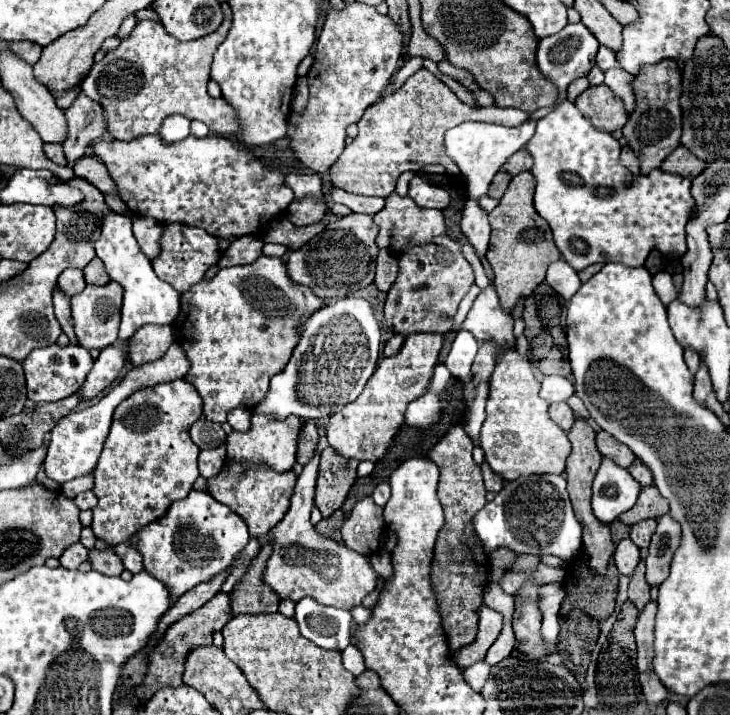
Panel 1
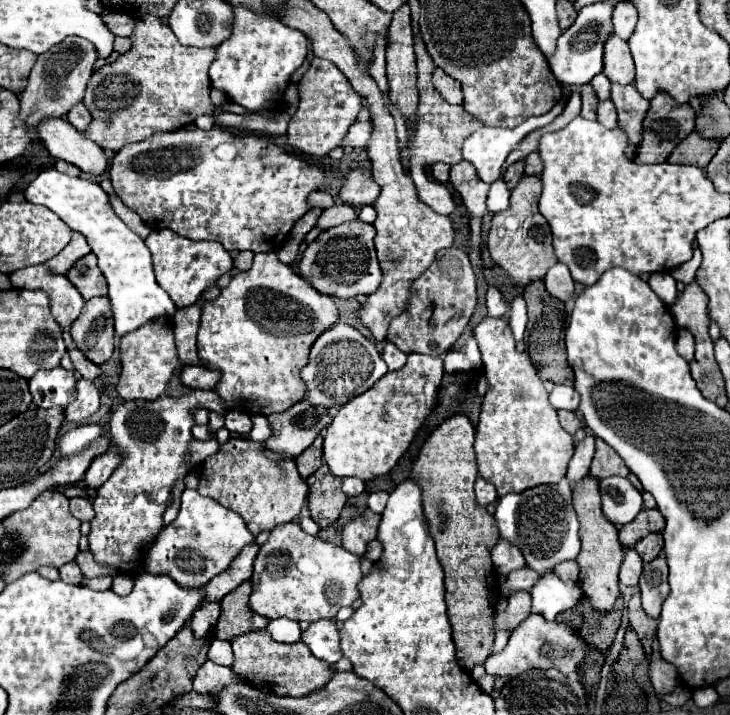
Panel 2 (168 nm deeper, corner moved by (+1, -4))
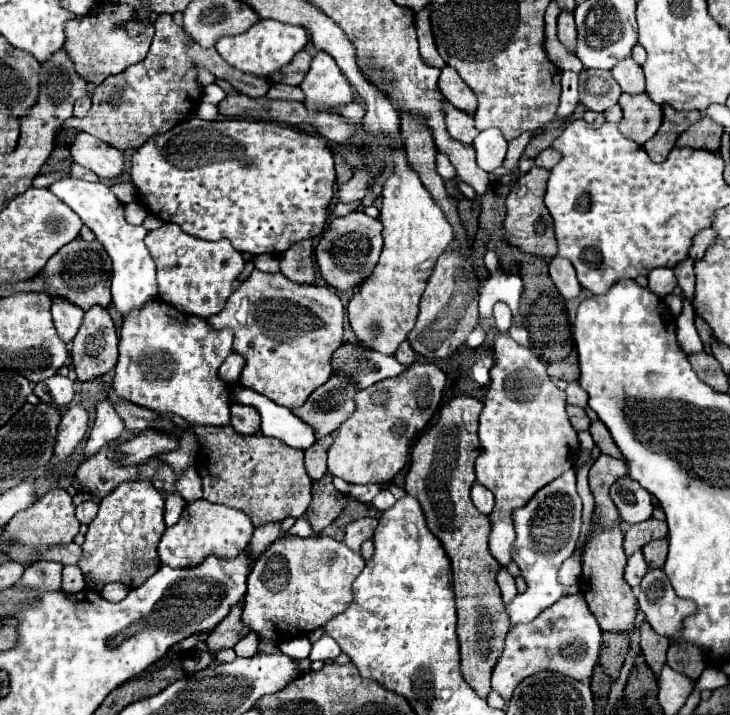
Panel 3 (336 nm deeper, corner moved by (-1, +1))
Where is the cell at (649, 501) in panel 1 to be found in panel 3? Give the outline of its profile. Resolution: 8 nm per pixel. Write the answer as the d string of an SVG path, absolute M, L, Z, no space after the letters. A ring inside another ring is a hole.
M650 518L648 522L632 524L624 534L624 550L630 556L630 554L642 550L644 544L648 544L650 540L666 538L666 534L668 534L668 526L666 526L664 520Z

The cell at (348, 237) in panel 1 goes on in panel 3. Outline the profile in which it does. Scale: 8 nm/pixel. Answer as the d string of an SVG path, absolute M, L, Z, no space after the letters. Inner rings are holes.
M356 210L344 218L334 218L322 232L322 238L314 250L316 264L322 278L336 290L352 290L360 286L374 270L382 250L382 224L376 218Z

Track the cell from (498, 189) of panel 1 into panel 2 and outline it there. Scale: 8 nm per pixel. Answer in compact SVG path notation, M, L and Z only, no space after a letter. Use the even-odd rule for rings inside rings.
M524 159L516 161L514 165L510 165L510 167L504 171L504 179L506 179L506 183L508 183L510 189L516 187L516 183L522 179L522 175L524 175Z

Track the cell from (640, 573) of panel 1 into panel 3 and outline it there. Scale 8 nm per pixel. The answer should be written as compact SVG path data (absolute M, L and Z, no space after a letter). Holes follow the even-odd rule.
M644 620L640 626L640 648L642 654L648 662L648 666L652 668L652 672L658 676L662 664L666 662L666 650L670 646L670 640L666 636L660 636L652 630L652 626Z

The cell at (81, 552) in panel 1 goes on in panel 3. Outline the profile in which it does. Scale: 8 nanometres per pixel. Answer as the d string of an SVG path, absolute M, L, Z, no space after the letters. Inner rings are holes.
M64 566L64 574L62 574L62 590L68 592L80 592L86 588L84 582L84 574L78 566Z

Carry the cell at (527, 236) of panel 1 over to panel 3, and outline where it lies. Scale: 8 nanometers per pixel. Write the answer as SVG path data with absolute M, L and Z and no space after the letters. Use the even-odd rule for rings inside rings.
M530 168L530 172L522 174L506 196L506 218L504 218L504 234L510 246L516 246L524 254L532 254L538 258L554 258L556 256L556 238L552 216L544 206L544 192L550 172L544 168Z

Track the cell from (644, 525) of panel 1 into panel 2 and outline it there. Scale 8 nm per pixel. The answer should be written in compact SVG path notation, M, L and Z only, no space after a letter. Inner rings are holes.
M652 533L652 535L646 535L640 543L636 543L634 549L640 553L640 557L642 557L644 563L650 563L652 559L656 559L660 555L662 545L664 545L662 533Z

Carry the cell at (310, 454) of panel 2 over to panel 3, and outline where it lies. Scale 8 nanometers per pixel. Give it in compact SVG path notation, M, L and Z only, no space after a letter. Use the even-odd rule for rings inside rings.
M332 436L318 438L310 450L304 450L304 466L308 470L308 476L312 480L320 480L322 474L326 472L326 452L332 444Z

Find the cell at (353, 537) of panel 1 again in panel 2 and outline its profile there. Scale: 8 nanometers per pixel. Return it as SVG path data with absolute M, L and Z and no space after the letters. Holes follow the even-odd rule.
M366 509L360 517L352 519L342 531L342 545L346 551L354 555L364 555L366 545L376 539L376 531L380 525L380 515Z

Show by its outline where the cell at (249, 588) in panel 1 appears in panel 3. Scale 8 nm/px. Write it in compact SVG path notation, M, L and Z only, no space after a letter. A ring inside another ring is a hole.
M234 604L234 608L230 608L230 614L210 632L206 640L210 654L220 648L232 648L238 640L242 640L250 632L250 628L242 622L240 614L242 614L242 604Z

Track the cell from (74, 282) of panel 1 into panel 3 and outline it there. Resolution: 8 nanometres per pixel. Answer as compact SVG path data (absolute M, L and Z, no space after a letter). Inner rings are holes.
M52 296L52 318L54 318L54 326L60 334L60 338L64 342L70 342L74 338L74 334L80 328L84 310L80 306L74 306L72 302L66 302L66 298L58 298Z

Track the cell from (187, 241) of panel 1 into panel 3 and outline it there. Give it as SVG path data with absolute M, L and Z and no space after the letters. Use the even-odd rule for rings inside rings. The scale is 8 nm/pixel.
M164 224L162 228L148 232L146 248L158 268L160 298L182 312L202 318L218 314L224 308L224 302L232 294L232 282L244 268L242 254L234 250L228 240L200 240L186 234L178 224Z

